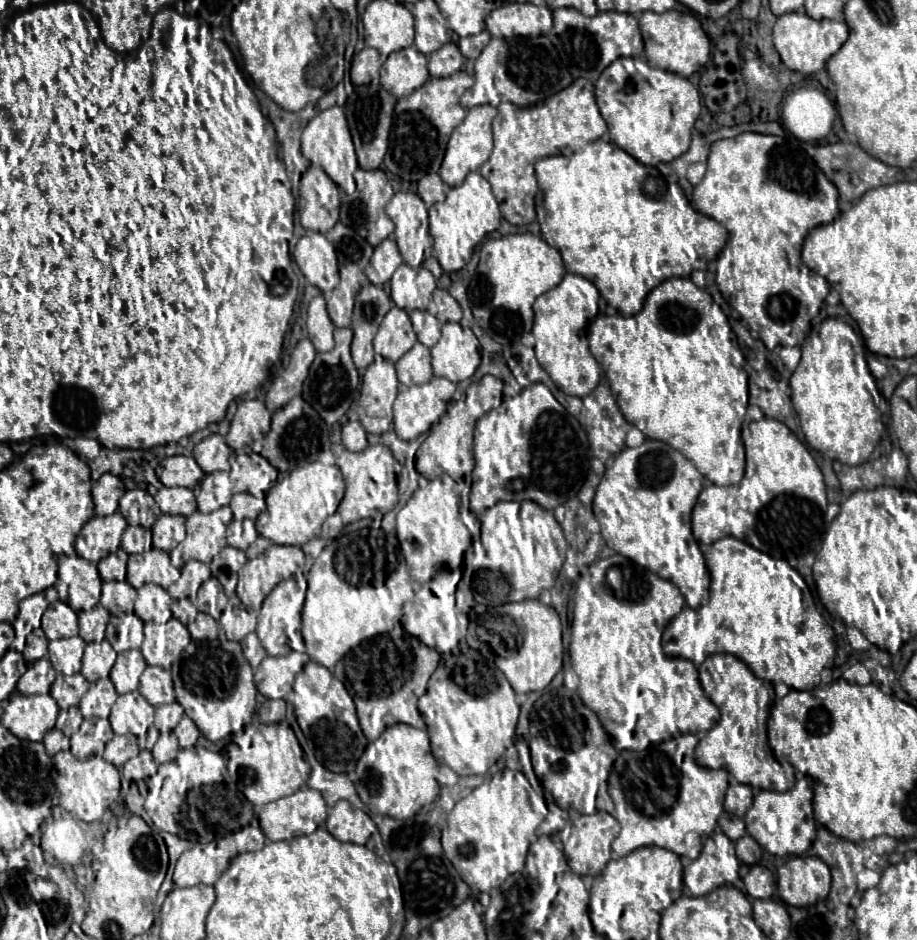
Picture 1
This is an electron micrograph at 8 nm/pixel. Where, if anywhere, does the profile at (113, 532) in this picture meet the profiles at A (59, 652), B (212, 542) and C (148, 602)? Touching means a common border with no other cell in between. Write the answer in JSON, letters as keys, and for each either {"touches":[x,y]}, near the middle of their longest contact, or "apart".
{"A":"apart","B":"apart","C":"apart"}

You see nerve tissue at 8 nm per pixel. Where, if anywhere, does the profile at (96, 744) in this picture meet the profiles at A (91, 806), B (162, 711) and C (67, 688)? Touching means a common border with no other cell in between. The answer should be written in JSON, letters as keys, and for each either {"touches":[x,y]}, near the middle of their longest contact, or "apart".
{"A":{"touches":[86,758]},"B":"apart","C":"apart"}

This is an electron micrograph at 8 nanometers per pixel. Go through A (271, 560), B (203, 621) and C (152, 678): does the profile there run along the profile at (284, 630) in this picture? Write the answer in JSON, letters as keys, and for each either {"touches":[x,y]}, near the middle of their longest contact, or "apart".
{"A":{"touches":[270,592]},"B":"apart","C":"apart"}

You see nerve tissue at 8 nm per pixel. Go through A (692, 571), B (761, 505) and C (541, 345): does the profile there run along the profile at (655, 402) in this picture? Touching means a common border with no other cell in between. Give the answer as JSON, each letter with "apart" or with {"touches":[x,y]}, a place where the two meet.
{"A":{"touches":[681,454]},"B":{"touches":[744,462]},"C":{"touches":[589,347]}}

